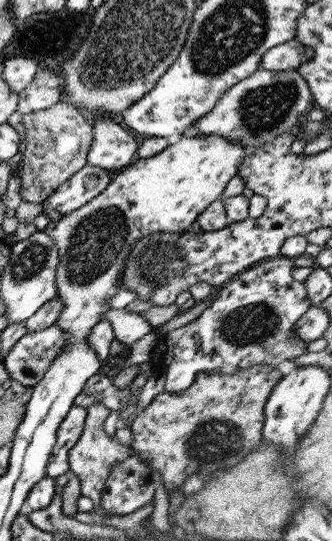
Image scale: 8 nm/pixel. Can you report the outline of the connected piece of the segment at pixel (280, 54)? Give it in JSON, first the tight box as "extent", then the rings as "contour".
{"extent":[259,39,309,71],"contour":[[[296,39],[271,47],[263,55],[259,68],[264,68],[267,71],[296,70],[301,64],[309,61],[302,56],[305,48],[307,46]]]}

